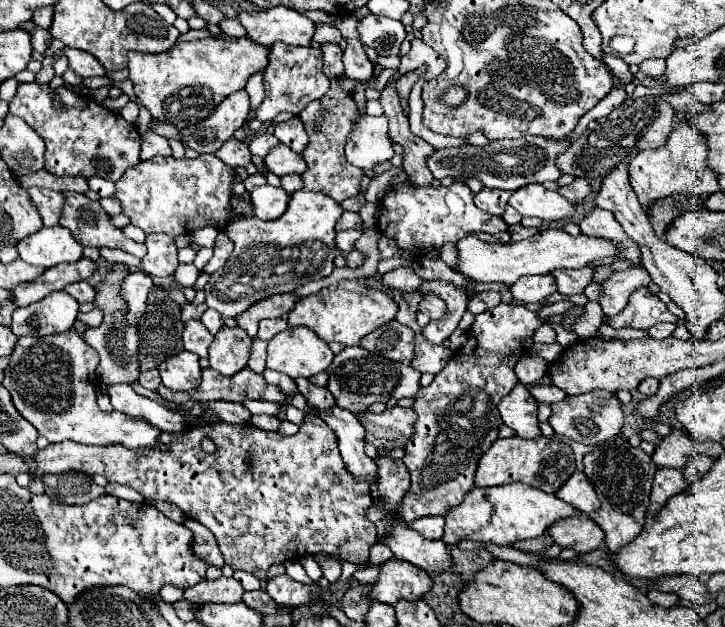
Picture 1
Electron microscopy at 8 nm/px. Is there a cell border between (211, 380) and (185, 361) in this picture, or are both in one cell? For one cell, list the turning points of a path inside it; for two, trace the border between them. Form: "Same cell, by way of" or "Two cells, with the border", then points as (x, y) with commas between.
Two cells, with the border (162, 385), (173, 391), (188, 392), (194, 390), (201, 384), (203, 370)

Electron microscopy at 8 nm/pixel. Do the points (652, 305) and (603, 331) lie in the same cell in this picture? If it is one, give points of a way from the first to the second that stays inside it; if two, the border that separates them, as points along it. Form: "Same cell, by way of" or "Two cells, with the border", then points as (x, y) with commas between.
Two cells, with the border (607, 322), (610, 326), (613, 326), (614, 328), (630, 327), (633, 329), (637, 328), (647, 330)

